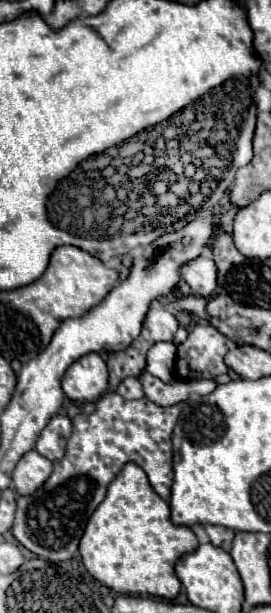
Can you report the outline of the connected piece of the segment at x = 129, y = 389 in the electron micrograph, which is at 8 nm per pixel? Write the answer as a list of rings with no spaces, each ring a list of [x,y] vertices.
[[[126,378],[126,380],[122,380],[122,384],[118,384],[116,392],[122,398],[126,398],[126,400],[136,400],[136,398],[144,396],[144,390],[142,390],[142,384],[138,382],[138,378]]]

